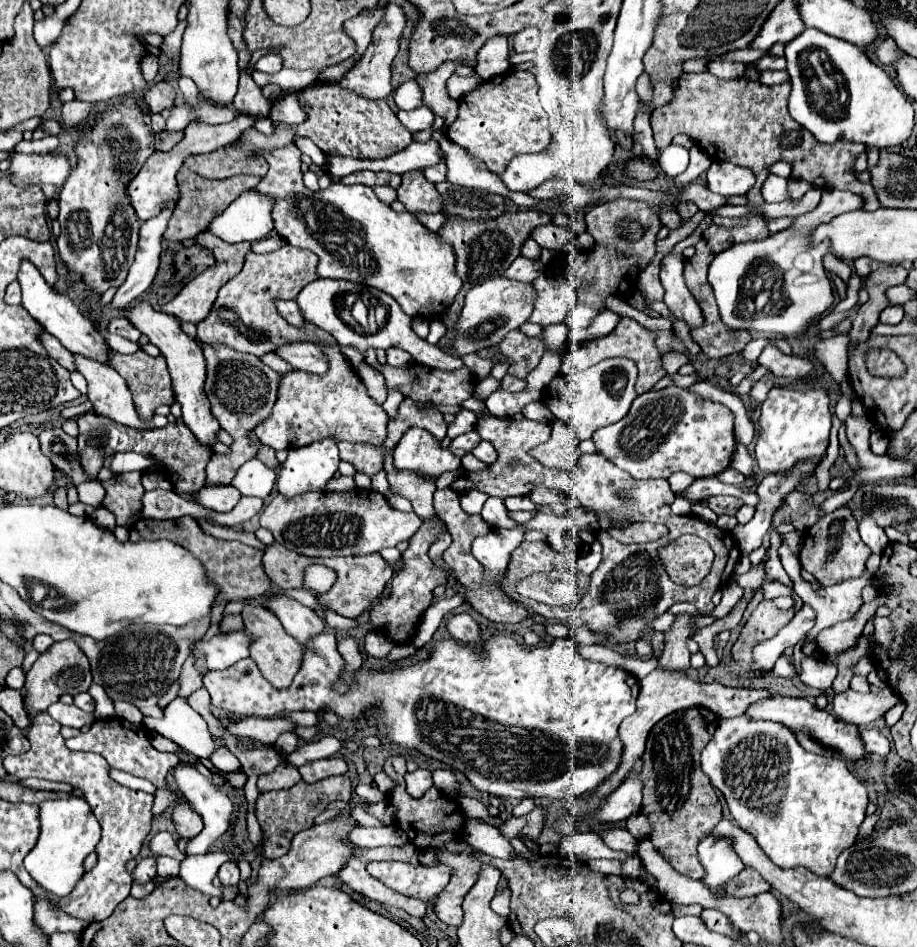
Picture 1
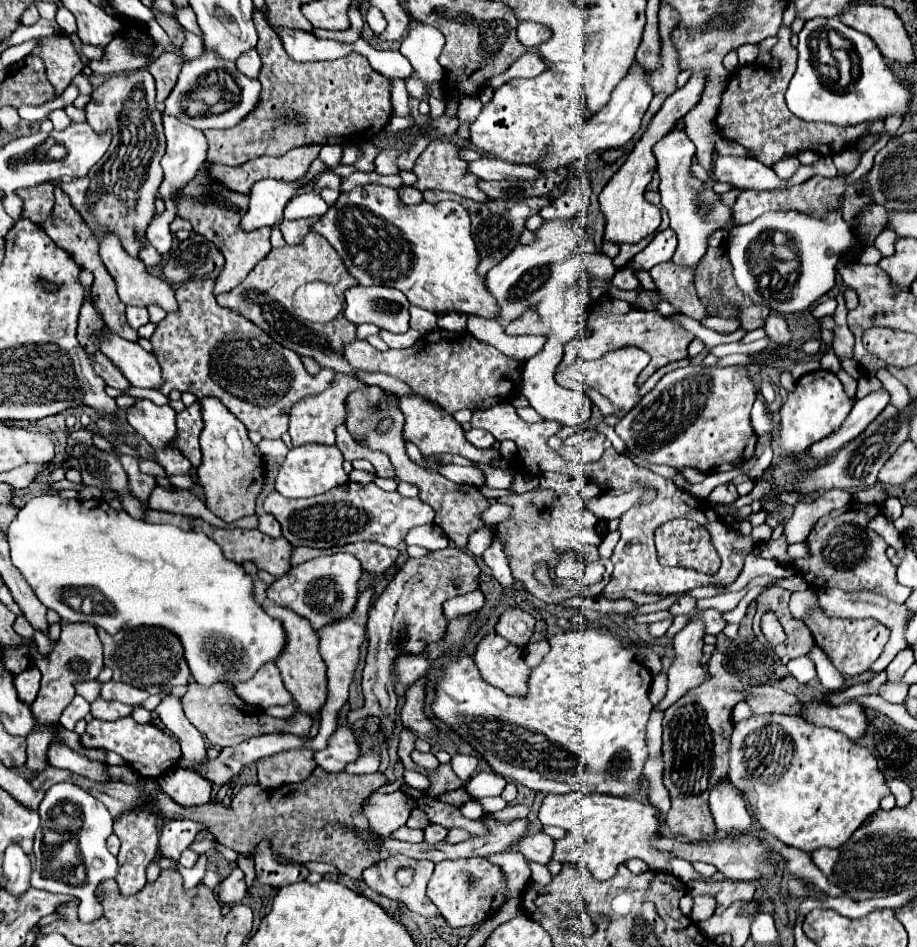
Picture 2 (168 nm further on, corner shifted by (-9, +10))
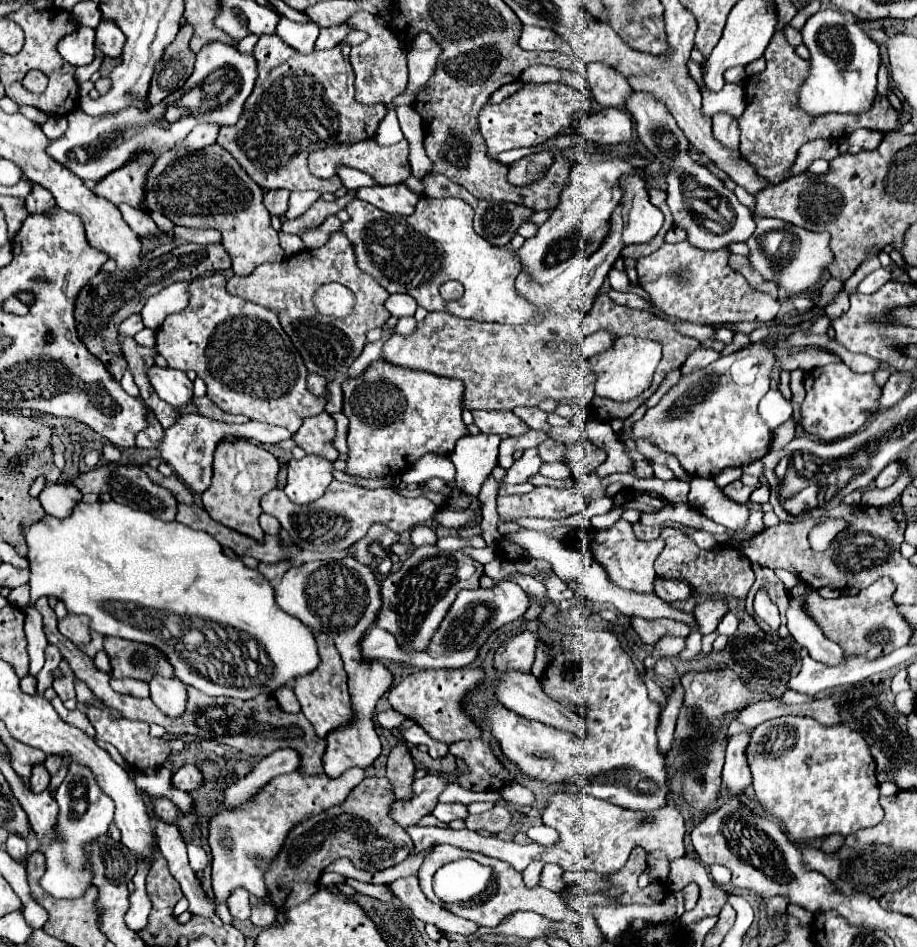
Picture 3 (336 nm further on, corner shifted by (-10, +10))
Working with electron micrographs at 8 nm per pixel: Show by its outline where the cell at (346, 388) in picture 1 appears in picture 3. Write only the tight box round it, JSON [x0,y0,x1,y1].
[292,411,338,461]

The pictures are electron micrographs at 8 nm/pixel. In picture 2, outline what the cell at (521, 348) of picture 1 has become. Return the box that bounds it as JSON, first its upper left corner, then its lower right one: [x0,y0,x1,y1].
[505,309,547,335]

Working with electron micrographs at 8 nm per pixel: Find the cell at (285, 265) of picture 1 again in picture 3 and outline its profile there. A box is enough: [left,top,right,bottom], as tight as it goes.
[226,233,390,379]

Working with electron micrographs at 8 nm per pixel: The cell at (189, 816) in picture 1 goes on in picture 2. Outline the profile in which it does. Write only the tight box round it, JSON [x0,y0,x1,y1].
[157,767,211,807]

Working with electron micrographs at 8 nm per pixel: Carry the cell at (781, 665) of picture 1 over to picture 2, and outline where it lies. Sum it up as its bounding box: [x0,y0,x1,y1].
[791,657,815,683]

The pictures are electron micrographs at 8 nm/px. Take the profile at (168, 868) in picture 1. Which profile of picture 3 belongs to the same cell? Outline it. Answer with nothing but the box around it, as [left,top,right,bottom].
[186,843,208,873]

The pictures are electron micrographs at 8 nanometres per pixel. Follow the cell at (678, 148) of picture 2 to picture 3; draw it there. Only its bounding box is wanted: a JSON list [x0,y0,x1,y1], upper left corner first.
[626,93,756,251]

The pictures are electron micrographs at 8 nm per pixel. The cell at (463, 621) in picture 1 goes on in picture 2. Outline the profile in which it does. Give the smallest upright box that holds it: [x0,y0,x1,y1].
[473,633,531,697]

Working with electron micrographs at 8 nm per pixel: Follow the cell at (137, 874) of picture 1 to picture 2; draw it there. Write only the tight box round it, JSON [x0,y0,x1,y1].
[159,819,207,859]

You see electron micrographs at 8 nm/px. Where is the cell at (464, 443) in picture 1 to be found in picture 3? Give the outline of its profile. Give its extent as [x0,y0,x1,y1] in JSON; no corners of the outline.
[450,435,500,497]

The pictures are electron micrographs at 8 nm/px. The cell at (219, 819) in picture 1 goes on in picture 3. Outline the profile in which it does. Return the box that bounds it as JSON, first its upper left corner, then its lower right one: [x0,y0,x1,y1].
[150,677,186,717]

